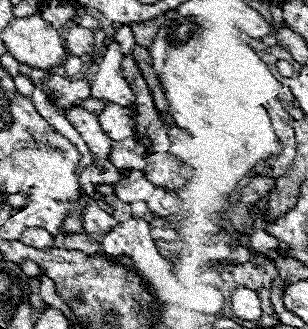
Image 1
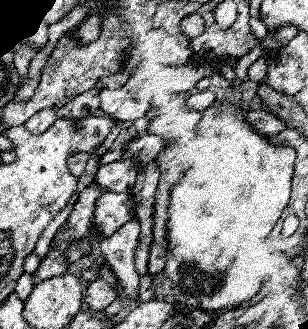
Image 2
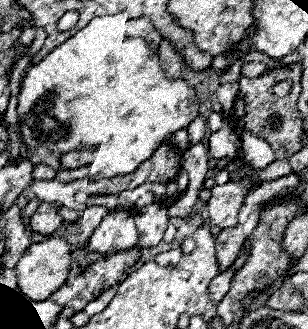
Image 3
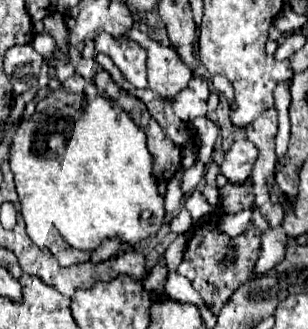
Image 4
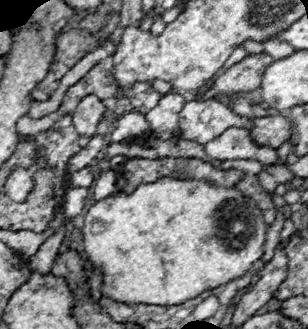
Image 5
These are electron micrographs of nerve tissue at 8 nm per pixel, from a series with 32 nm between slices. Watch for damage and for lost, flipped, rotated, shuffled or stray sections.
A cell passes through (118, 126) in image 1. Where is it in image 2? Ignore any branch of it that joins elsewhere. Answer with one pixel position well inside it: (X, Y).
(113, 211)

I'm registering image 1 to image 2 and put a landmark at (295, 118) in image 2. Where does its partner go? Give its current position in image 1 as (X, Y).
(289, 186)

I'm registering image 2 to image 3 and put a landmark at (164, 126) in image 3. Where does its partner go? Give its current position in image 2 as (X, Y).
(199, 137)

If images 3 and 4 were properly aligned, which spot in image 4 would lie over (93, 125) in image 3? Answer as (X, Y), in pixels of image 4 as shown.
(98, 119)

